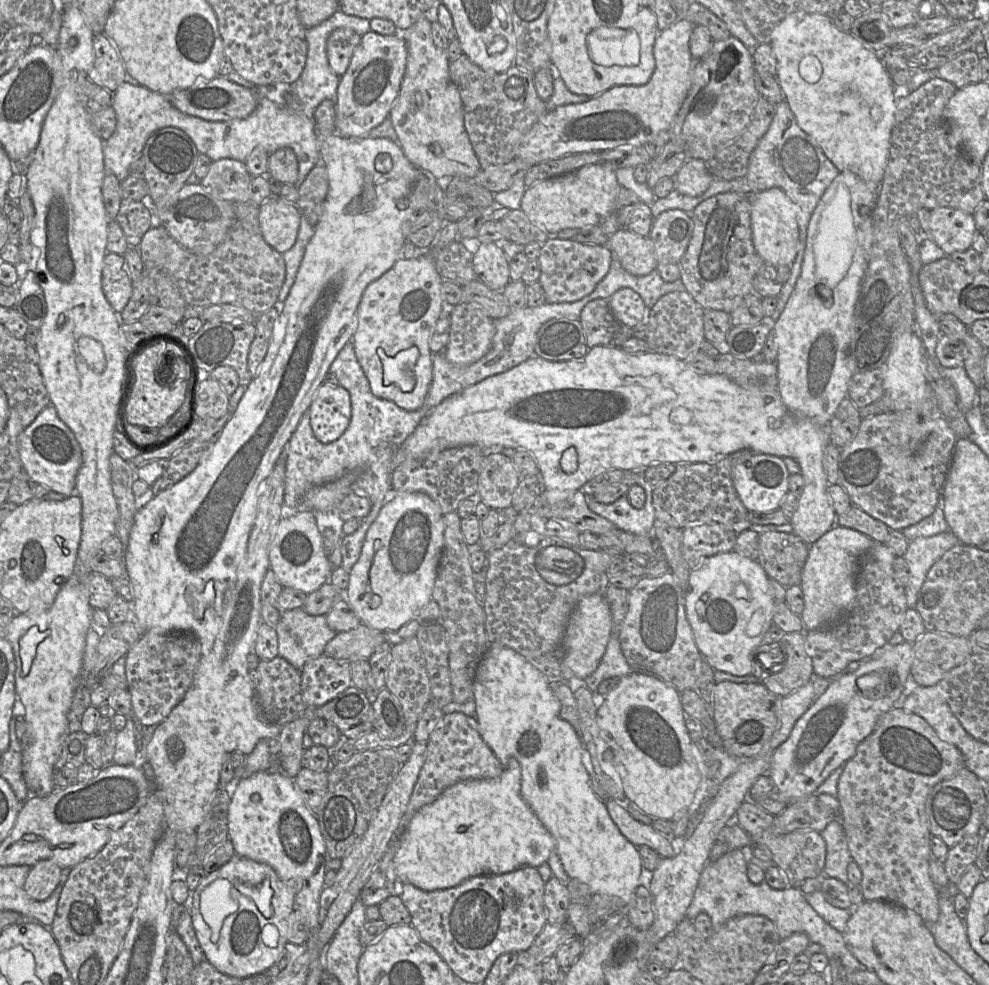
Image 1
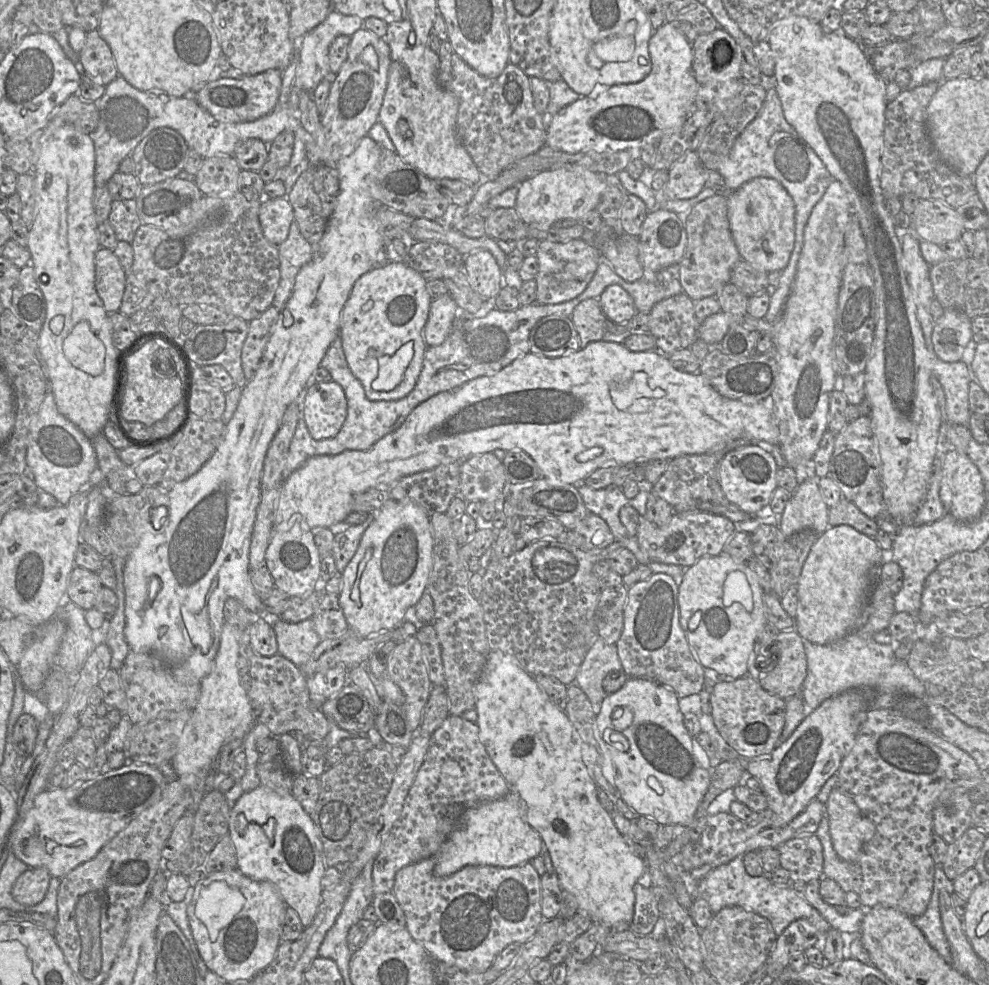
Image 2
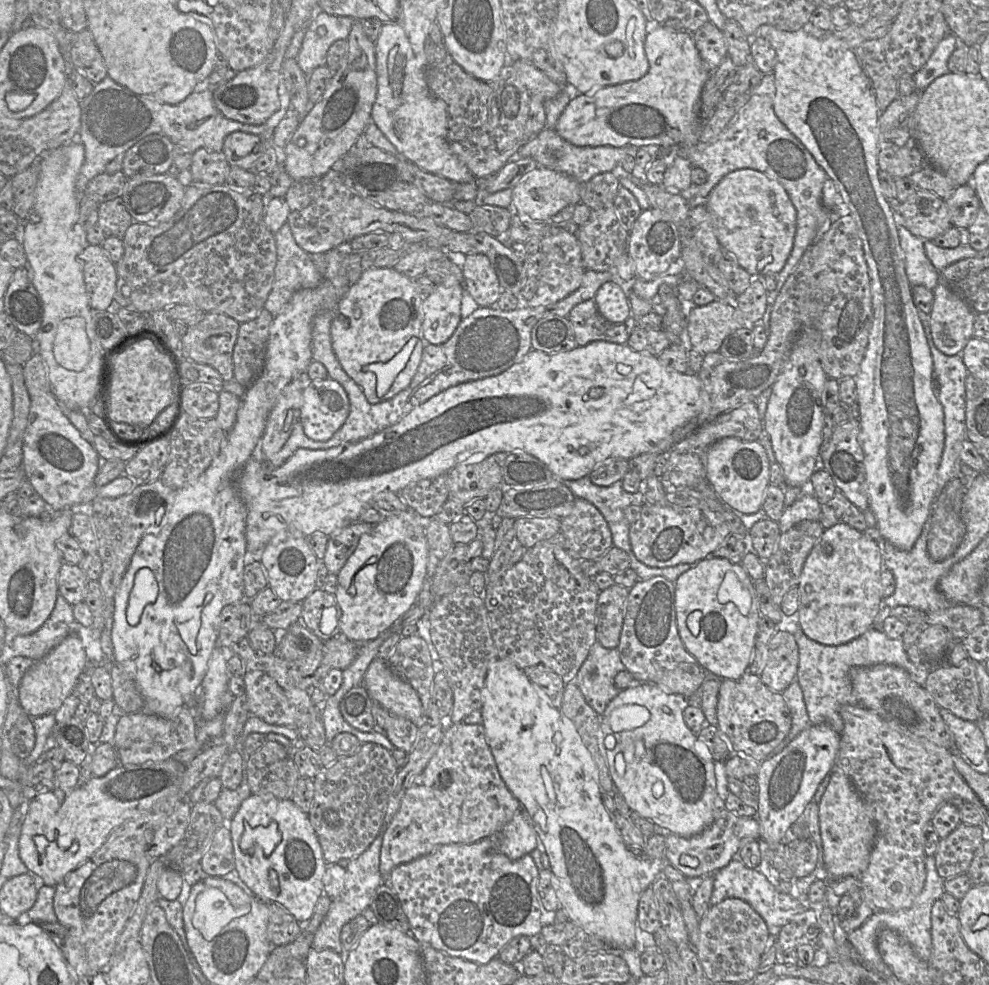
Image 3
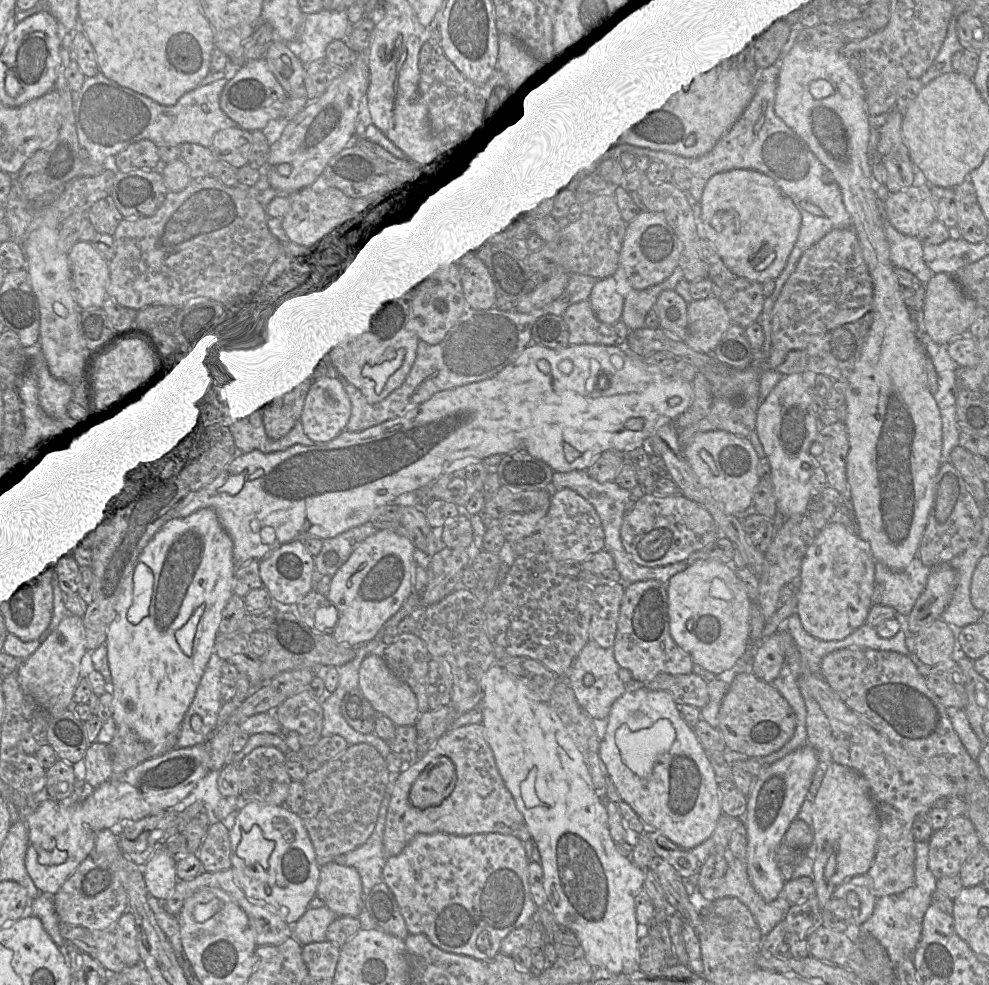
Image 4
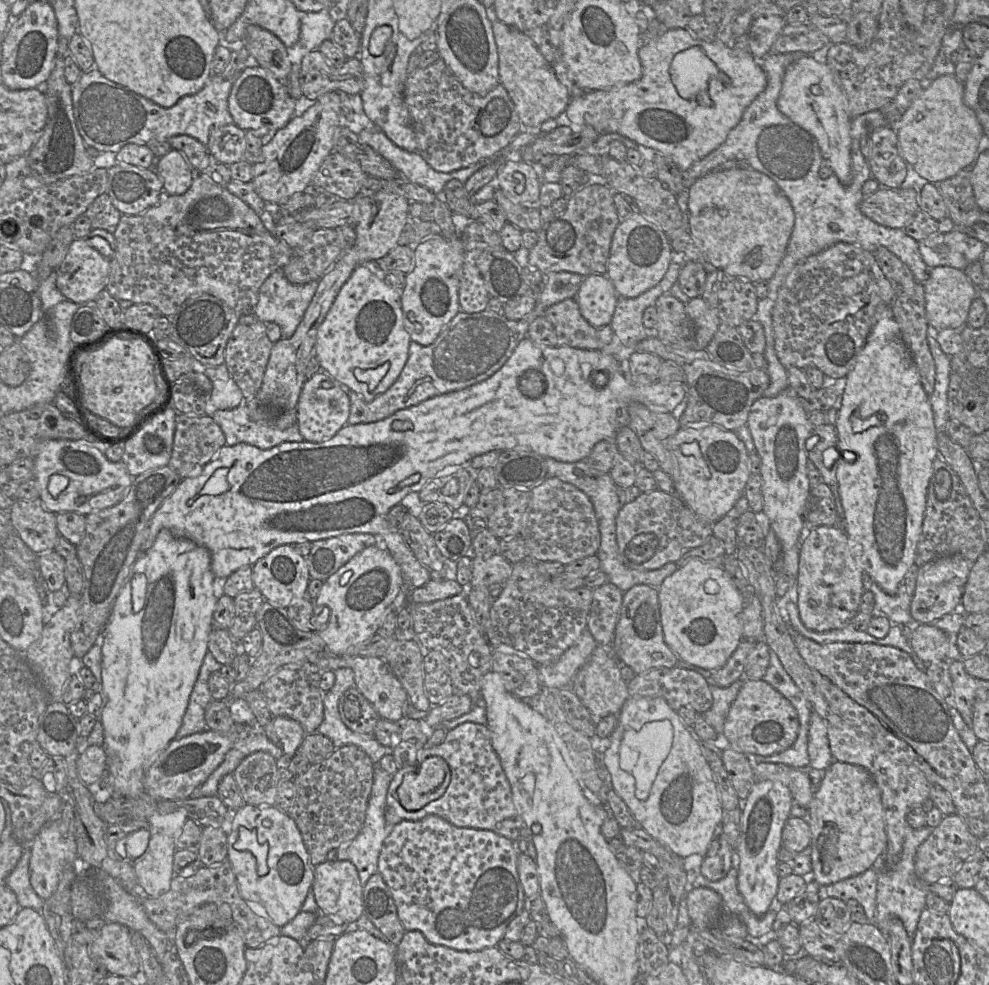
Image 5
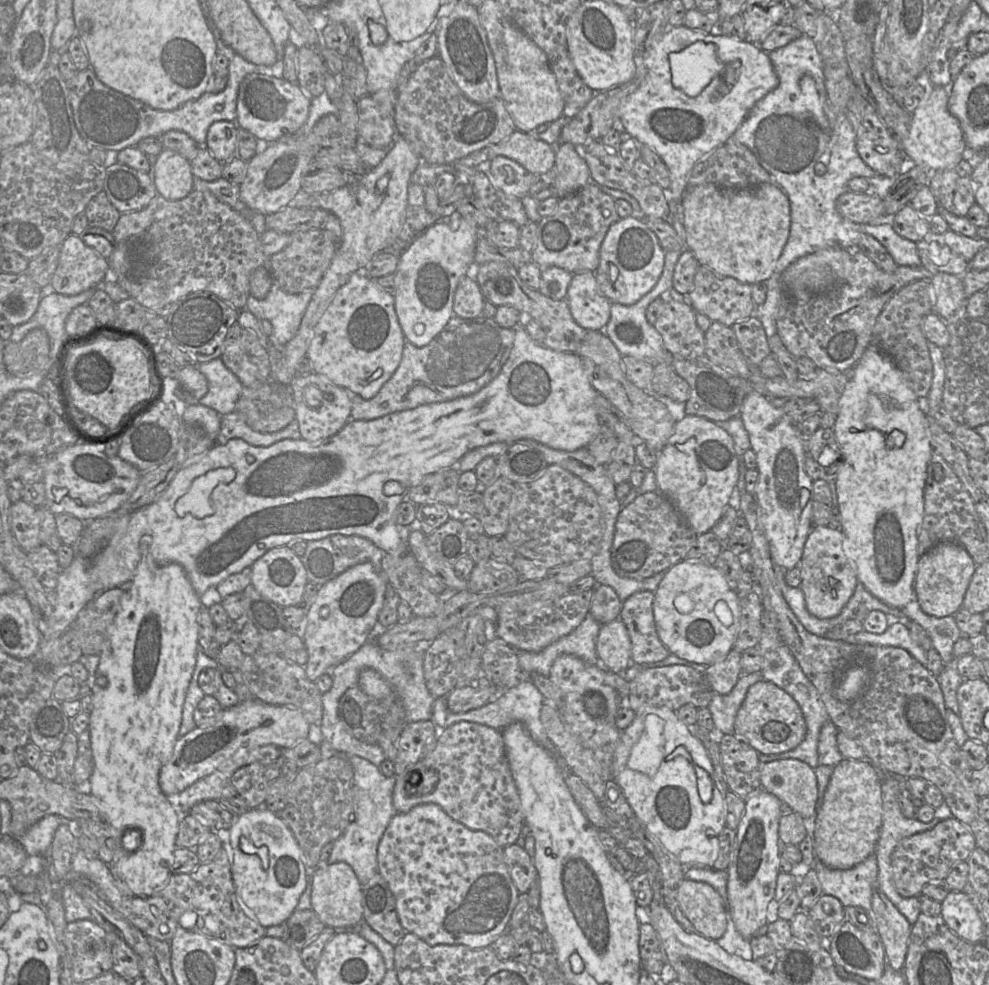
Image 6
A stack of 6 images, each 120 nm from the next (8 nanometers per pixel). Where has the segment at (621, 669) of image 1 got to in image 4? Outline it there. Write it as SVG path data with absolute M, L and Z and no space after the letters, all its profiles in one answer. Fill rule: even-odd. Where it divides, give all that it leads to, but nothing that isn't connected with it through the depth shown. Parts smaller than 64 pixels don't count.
M590 640L575 659L568 674L559 679L565 679L578 703L593 719L603 720L608 718L613 703L628 689L627 685L619 679L619 669L613 648L603 648L596 641ZM585 674L591 674L594 678L594 683L590 687L583 684Z

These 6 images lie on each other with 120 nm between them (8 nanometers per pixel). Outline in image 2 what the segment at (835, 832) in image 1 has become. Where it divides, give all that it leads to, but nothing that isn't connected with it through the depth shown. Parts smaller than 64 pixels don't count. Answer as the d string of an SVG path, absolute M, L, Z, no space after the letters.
M823 816L815 834L823 848L823 876L833 879L844 892L849 892L853 884L853 872L856 869L854 863L856 862L847 862L837 855L833 848L827 816Z

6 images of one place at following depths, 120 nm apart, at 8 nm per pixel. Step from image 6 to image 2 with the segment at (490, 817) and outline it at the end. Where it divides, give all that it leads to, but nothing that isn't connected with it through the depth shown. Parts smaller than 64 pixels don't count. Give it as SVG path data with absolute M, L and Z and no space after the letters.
M449 715L430 735L428 751L406 796L402 812L374 859L373 893L392 892L397 871L434 857L465 810L481 802L504 798L509 792L509 785L480 740L478 725L461 716Z

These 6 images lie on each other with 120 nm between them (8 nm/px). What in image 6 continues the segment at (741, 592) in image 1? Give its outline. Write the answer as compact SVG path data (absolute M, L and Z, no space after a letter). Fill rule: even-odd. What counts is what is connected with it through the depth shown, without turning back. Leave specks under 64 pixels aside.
M681 560L666 570L654 592L653 615L658 637L673 655L689 662L709 666L723 660L733 648L740 627L740 598L734 587L716 567L702 561ZM680 594L689 595L694 602L694 608L690 613L684 614L675 608L674 599ZM719 601L725 602L731 611L733 622L729 626L723 625L715 615L714 607Z

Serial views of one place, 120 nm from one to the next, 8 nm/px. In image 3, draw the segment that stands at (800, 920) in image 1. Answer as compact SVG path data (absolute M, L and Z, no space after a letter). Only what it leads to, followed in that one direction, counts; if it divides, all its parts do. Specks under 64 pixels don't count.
M738 856L714 874L713 890L710 904L716 905L726 898L739 898L747 902L765 921L771 936L777 936L781 928L794 915L802 913L809 907L807 901L801 901L791 894L777 890L773 884L773 873L767 868L748 868Z

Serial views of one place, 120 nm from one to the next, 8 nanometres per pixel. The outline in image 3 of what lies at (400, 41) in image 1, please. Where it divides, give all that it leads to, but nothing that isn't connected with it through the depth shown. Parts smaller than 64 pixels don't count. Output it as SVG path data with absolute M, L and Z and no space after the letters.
M355 20L348 36L348 51L342 60L342 65L327 85L322 99L313 104L304 117L290 142L284 147L284 169L294 180L321 177L332 169L333 165L345 156L355 144L357 138L363 134L369 124L373 104L377 96L377 74L375 43L364 31L363 22Z

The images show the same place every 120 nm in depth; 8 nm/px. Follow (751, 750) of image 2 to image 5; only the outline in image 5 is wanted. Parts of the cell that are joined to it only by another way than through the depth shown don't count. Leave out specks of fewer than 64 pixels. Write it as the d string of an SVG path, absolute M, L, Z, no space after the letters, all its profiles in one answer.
M742 678L739 692L730 706L723 742L746 755L762 757L778 754L795 742L799 730L799 718L791 702L762 679Z

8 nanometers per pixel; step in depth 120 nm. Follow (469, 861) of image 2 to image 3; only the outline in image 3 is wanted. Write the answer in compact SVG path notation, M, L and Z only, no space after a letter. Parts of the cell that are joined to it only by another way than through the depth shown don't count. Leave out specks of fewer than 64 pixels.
M519 809L495 837L497 849L511 860L517 860L539 845L538 835L527 820L525 809Z

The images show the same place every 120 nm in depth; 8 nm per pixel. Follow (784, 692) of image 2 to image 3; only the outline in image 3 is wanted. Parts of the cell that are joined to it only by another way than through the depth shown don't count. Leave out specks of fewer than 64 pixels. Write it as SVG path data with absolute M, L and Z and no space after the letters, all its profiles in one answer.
M777 630L768 642L768 661L759 675L762 682L771 690L782 693L793 680L797 680L799 651L794 635Z

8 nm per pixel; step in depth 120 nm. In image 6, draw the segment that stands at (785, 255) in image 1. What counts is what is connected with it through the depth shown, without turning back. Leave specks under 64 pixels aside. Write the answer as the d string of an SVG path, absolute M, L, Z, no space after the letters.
M773 182L744 190L729 190L707 183L686 189L682 200L685 249L690 250L701 266L717 275L733 277L754 285L772 275L790 234L790 203L785 192Z

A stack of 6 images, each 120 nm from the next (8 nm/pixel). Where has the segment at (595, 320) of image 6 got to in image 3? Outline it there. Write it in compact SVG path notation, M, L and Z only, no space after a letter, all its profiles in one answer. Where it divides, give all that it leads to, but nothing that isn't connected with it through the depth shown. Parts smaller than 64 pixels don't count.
M613 281L602 284L593 300L599 313L611 323L622 323L632 315L628 298Z

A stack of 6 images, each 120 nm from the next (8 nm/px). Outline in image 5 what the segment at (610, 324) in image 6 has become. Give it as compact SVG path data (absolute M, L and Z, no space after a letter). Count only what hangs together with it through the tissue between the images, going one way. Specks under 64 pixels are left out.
M674 257L658 284L633 298L618 297L610 326L615 337L623 345L635 347L639 341L647 337L657 336L656 329L648 329L643 325L643 312L647 307L653 306L660 295L670 293L672 285L677 282L683 263L683 259Z

